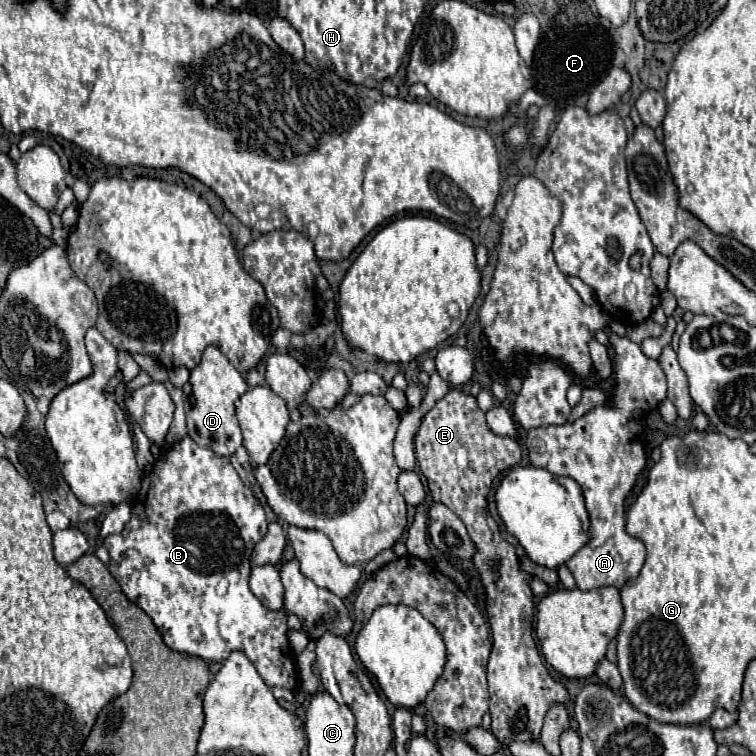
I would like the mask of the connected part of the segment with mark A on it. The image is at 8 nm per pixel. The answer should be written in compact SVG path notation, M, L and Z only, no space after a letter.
M607 330L607 332L611 338L611 346L615 348L615 376L617 376L615 398L609 402L609 406L593 408L579 420L563 424L563 426L531 428L527 432L527 450L529 450L531 464L549 470L555 476L569 476L569 478L577 480L585 494L585 504L587 504L587 510L591 516L591 530L589 530L591 540L567 562L569 570L573 572L573 576L577 580L579 590L591 590L591 588L601 588L601 586L621 588L629 578L635 578L639 574L639 570L645 562L645 544L625 530L627 518L625 518L623 504L637 480L637 474L645 468L645 462L647 462L645 450L643 450L645 432L643 432L641 418L643 418L643 414L647 414L651 408L655 408L659 402L663 402L667 398L667 382L665 382L659 362L647 358L641 352L639 344L631 342L629 338L621 338L621 336L613 334L611 330Z

